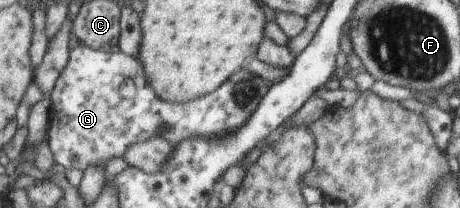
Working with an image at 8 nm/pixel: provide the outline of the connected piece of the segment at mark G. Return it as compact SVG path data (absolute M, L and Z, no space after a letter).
M79 42L78 46L73 49L70 63L54 91L53 99L56 110L48 142L54 153L55 161L64 165L65 168L88 171L90 167L96 165L106 171L105 165L110 159L114 157L125 159L128 149L132 145L150 141L155 137L165 137L170 144L177 146L192 137L198 137L198 139L200 137L222 137L226 133L238 131L258 111L270 88L267 79L246 71L244 67L224 83L218 91L200 99L184 101L184 103L164 101L152 87L142 60L136 59L132 55L126 55L122 51L111 53L88 47L88 45Z

